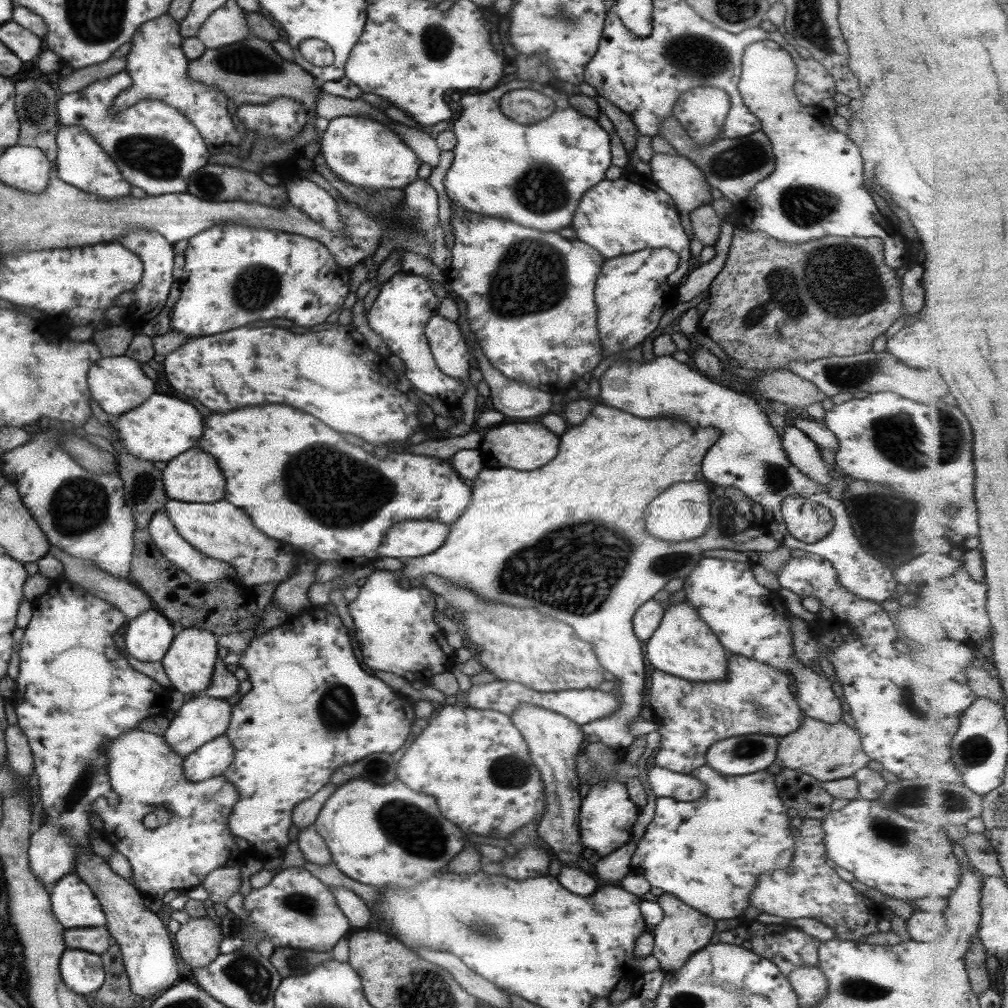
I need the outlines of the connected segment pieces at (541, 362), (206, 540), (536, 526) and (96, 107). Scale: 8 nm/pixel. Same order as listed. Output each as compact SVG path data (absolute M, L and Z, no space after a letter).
M470 211L452 213L449 224L455 245L445 275L452 292L466 302L466 322L496 370L556 394L600 364L594 288L604 258L592 246Z
M171 498L163 509L176 527L178 534L198 552L221 560L235 568L245 588L253 588L266 582L281 582L289 578L295 568L298 549L292 545L270 538L240 508L232 506L226 499L208 504L180 502Z
M602 402L592 403L589 412L580 426L574 426L560 436L558 454L552 462L529 471L484 467L473 479L472 502L464 516L450 524L451 531L444 546L436 552L410 558L402 570L410 580L425 574L440 575L457 587L474 588L474 592L484 600L536 608L542 614L574 626L580 638L594 645L607 676L610 674L622 682L620 690L616 690L621 702L619 709L606 718L582 725L581 729L586 734L596 734L605 745L618 751L627 749L637 739L631 733L631 724L640 717L640 710L644 707L646 666L641 640L633 631L633 616L638 608L653 599L670 580L685 580L700 564L706 550L774 552L781 544L763 526L751 526L730 536L723 534L719 522L726 500L721 496L718 498L718 494L713 496L712 520L700 537L675 543L648 534L644 520L648 504L674 482L702 480L702 458L720 438L721 432L718 428L692 430L686 422L674 418L634 418L632 414Z
M124 70L84 87L60 95L57 102L59 124L83 126L111 156L131 186L142 188L150 197L186 193L188 178L206 166L208 147L196 126L176 107L158 99L144 99L126 110L115 111L115 98L132 84Z

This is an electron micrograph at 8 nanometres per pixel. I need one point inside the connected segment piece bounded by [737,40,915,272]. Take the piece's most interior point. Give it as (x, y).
(815, 189)

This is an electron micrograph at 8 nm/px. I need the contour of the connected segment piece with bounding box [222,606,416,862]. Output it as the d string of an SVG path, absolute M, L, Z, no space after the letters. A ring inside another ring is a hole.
M316 607L302 613L301 615L289 615L284 623L280 626L273 627L265 631L261 636L254 635L244 652L240 655L237 666L244 668L248 673L247 679L252 683L251 690L242 697L233 700L233 709L228 730L225 732L230 742L235 748L235 757L232 764L225 771L224 775L240 793L236 807L232 809L230 817L228 817L228 828L232 835L238 836L249 842L250 848L262 856L262 860L269 861L272 858L281 858L285 854L285 847L290 843L288 833L293 825L292 812L294 806L306 798L310 798L312 794L316 794L330 778L332 770L344 764L352 764L358 762L360 758L364 758L369 754L388 753L393 754L396 750L400 750L410 734L410 727L416 720L414 714L415 702L408 696L400 694L393 690L392 687L386 685L380 678L374 676L371 671L364 672L356 660L356 654L352 648L355 644L351 636L348 636L349 630L342 624L338 615L332 614L326 609Z

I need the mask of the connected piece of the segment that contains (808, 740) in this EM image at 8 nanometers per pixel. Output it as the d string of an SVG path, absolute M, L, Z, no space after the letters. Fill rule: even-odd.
M805 716L805 721L800 730L778 738L776 760L783 768L798 770L809 774L820 782L830 782L852 777L861 768L867 767L871 761L863 751L860 733L846 725L844 721L828 724L814 717Z

